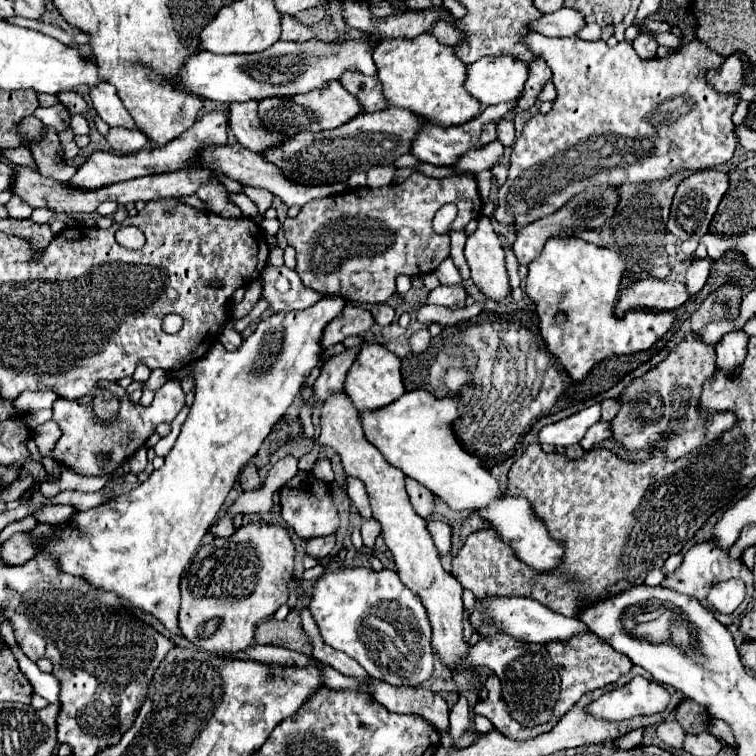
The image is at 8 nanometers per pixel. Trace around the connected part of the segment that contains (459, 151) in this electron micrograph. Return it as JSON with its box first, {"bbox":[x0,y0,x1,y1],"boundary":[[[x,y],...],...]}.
{"bbox":[410,110,496,166],"boundary":[[[492,110],[490,114],[480,114],[478,118],[460,124],[458,128],[434,128],[424,126],[416,132],[410,154],[420,162],[430,162],[436,166],[452,166],[466,150],[480,146],[480,130],[486,122],[496,118]]]}

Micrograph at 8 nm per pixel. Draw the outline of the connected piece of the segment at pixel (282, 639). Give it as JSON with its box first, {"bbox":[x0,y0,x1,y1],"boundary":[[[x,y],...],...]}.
{"bbox":[254,610,312,654],"boundary":[[[290,610],[286,620],[274,620],[268,618],[262,624],[256,626],[254,640],[258,644],[272,644],[272,646],[286,646],[296,652],[312,654],[312,646],[302,634],[302,624],[300,624],[300,614],[296,610]]]}

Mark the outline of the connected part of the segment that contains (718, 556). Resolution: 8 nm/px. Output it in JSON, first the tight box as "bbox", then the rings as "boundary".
{"bbox":[662,542,752,624],"boundary":[[[702,542],[702,544],[692,546],[692,548],[684,554],[684,560],[682,560],[680,568],[678,568],[676,572],[672,572],[672,574],[666,574],[662,586],[672,588],[672,590],[682,592],[682,594],[688,594],[688,596],[694,596],[694,598],[700,600],[700,604],[702,604],[704,608],[710,608],[710,604],[708,604],[708,600],[706,600],[710,588],[714,586],[714,582],[722,582],[722,580],[728,580],[728,578],[742,578],[742,580],[746,582],[746,588],[748,588],[748,596],[746,596],[744,604],[742,604],[736,612],[732,612],[732,614],[728,614],[728,616],[726,616],[726,614],[720,614],[720,612],[714,612],[714,616],[716,616],[718,622],[730,624],[734,618],[738,618],[738,616],[746,610],[748,598],[750,598],[750,590],[752,590],[752,572],[750,572],[740,560],[732,560],[732,562],[730,562],[728,552],[720,550],[720,548],[714,546],[712,542]]]}

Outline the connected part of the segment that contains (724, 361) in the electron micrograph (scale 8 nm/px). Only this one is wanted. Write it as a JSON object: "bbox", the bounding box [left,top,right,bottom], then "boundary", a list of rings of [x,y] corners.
{"bbox":[716,330,748,376],"boundary":[[[742,330],[728,332],[716,342],[718,348],[716,364],[726,376],[738,376],[738,372],[742,370],[742,360],[746,358],[746,344],[748,344],[748,336]]]}

